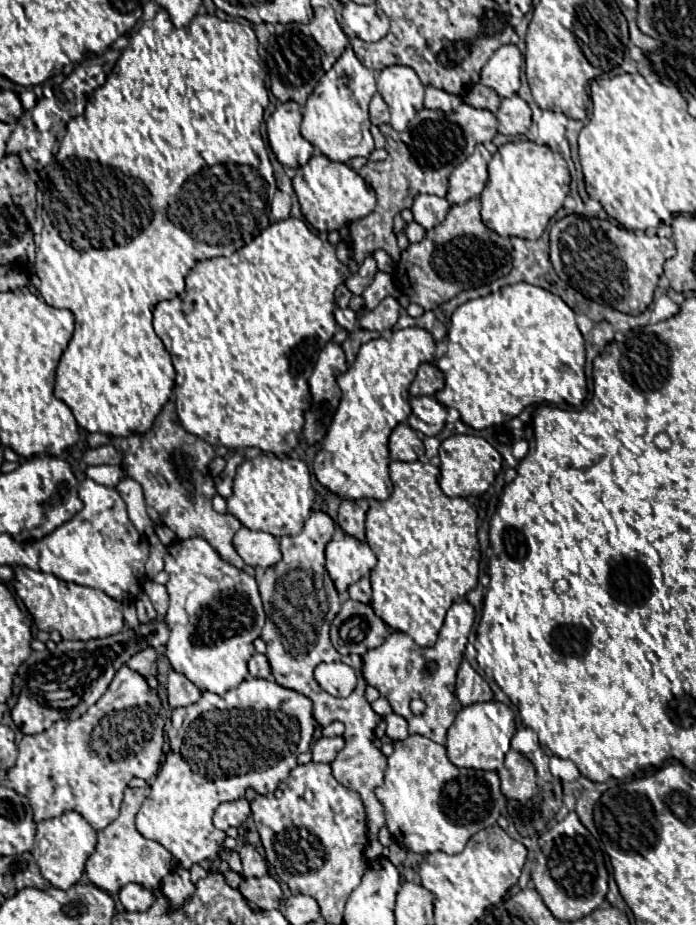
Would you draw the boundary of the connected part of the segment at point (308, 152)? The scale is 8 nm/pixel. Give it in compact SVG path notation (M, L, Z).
M294 101L282 103L266 121L269 146L284 167L298 169L310 161L314 147L300 135L302 113Z

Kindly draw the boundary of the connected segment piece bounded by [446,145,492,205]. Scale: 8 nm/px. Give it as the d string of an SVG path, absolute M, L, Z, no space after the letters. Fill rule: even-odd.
M476 145L476 151L460 163L450 175L450 189L448 189L448 203L466 203L482 193L488 181L488 163L492 153L484 145Z

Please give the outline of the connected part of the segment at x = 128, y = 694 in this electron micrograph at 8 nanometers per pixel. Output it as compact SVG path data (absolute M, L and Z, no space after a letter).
M122 667L108 691L94 703L82 717L78 719L60 719L50 729L24 735L20 741L18 763L8 773L8 787L24 795L34 811L34 821L44 821L62 811L78 811L96 831L102 831L108 823L118 817L118 809L122 803L124 787L132 777L152 779L158 773L164 745L164 717L162 703L154 689L148 687L146 679L132 671L130 667Z

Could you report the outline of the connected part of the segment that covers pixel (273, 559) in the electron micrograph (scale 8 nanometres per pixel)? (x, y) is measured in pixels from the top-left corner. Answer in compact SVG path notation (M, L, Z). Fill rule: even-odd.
M246 527L234 535L234 547L238 555L252 567L266 569L276 565L282 557L276 537L264 531L250 531Z

